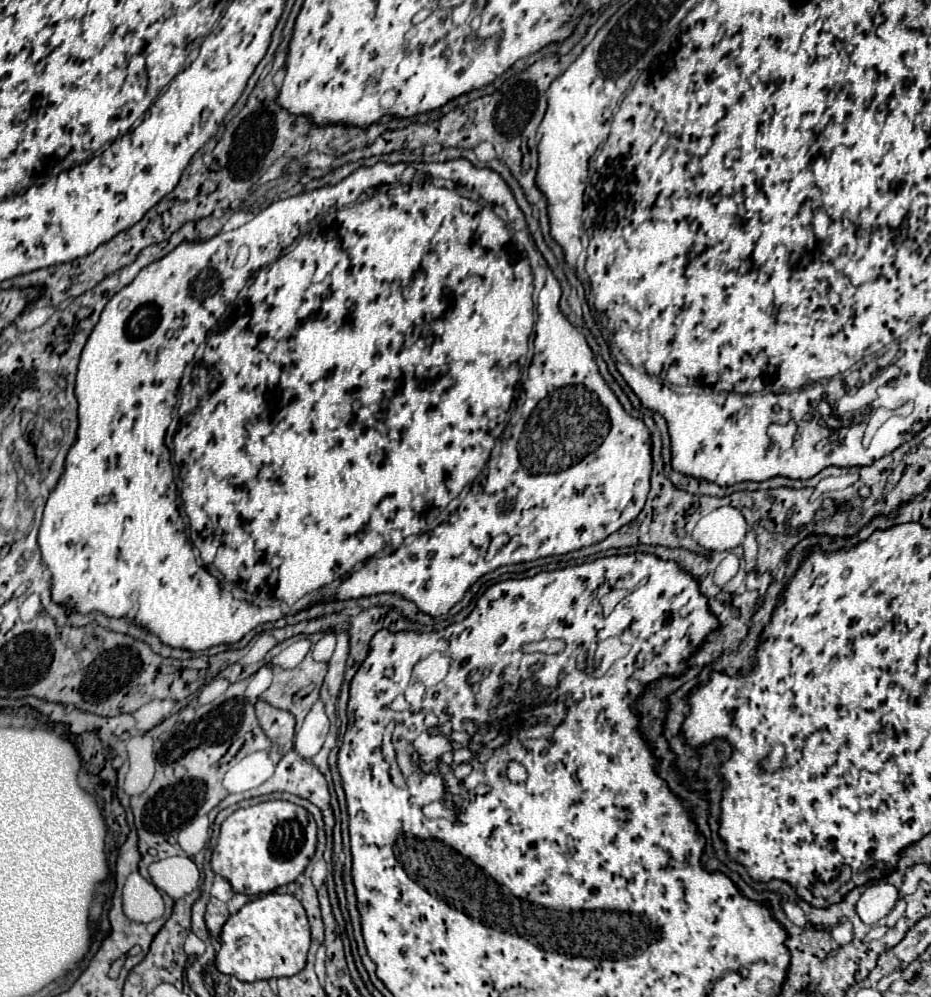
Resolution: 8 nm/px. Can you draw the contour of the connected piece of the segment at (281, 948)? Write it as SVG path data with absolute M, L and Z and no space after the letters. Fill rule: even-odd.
M267 893L229 917L219 939L221 949L215 959L217 969L225 975L237 977L239 981L259 981L291 977L299 973L307 961L311 935L305 909L295 895Z

